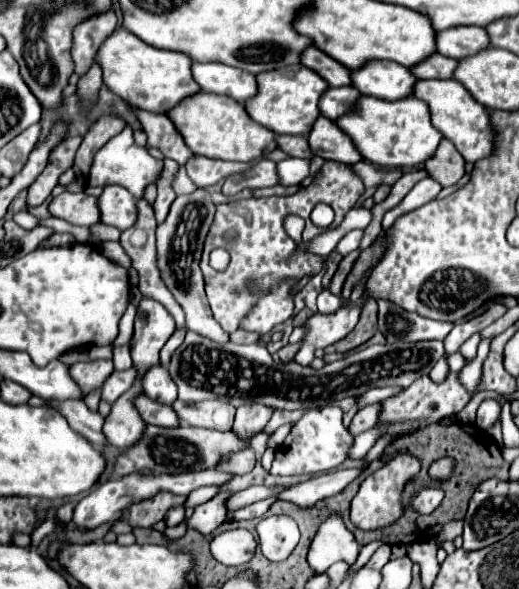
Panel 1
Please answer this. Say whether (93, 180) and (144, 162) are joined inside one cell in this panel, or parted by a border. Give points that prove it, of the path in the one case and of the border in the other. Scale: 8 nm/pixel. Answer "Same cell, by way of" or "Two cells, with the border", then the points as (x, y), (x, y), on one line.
Same cell, by way of (112, 175)

